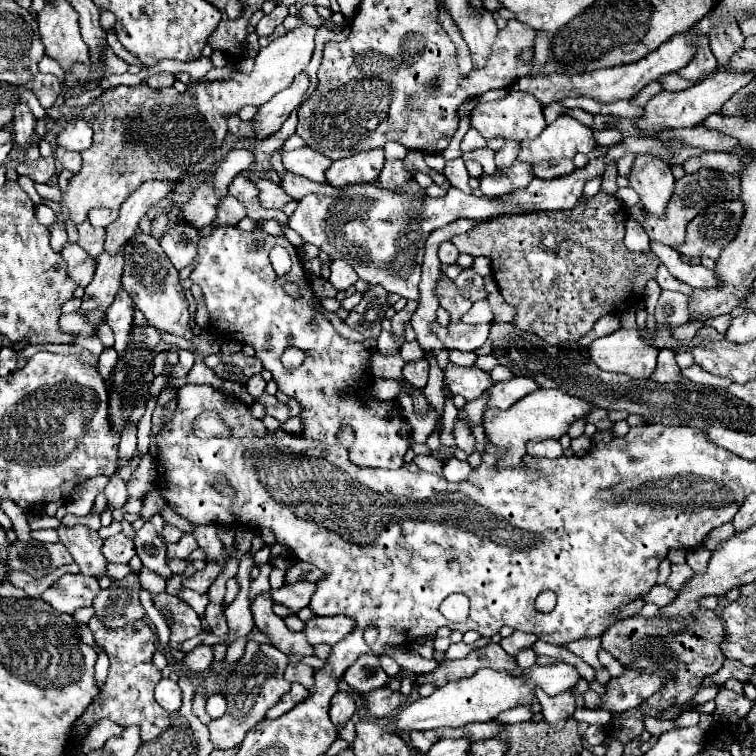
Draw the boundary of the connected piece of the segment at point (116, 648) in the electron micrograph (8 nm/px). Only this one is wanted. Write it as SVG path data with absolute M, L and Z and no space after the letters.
M93 616L89 620L89 628L93 632L95 642L105 648L105 652L111 660L111 668L109 668L107 682L103 686L103 692L85 710L85 714L79 718L79 722L95 724L97 720L107 718L123 728L137 724L137 726L141 726L141 738L145 742L155 740L171 726L171 714L167 710L163 710L153 698L153 688L161 680L161 670L157 670L155 664L151 662L151 656L157 650L155 634L153 634L151 626L145 620L139 620L139 622L127 624L125 628L109 630Z

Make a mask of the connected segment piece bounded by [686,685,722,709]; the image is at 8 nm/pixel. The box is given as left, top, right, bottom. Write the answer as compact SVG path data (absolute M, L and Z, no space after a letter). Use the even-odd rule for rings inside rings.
M713 685L710 687L702 687L699 689L697 694L693 698L693 706L689 706L686 709L691 709L695 706L698 706L699 704L704 704L708 701L714 700L718 691L722 687L718 685Z

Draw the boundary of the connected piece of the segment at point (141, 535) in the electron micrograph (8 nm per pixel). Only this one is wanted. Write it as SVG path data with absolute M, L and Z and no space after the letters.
M145 522L135 536L135 548L137 548L137 556L141 558L143 566L157 572L159 576L163 576L165 580L169 580L173 576L173 572L167 566L167 546L165 542L159 538L157 530L153 528L153 524Z

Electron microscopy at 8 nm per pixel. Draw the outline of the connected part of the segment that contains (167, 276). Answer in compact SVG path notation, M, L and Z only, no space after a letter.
M139 234L125 246L125 268L121 278L123 288L133 296L135 306L145 314L147 322L155 326L159 332L169 332L181 336L185 340L193 338L193 330L189 326L189 308L183 286L179 284L177 270L167 260L163 248L151 236Z

